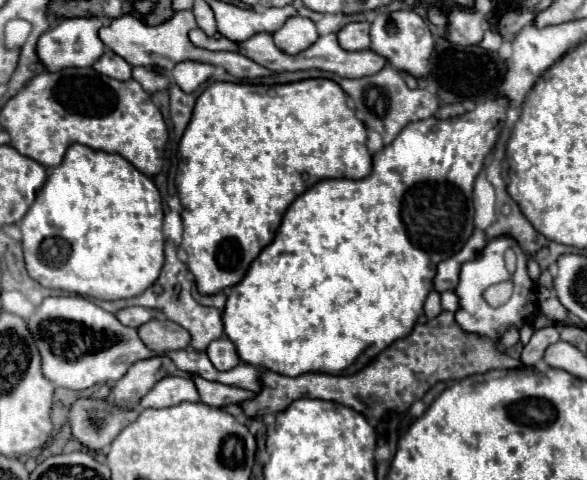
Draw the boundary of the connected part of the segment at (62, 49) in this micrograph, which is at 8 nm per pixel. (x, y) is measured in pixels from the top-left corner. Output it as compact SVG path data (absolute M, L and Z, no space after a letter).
M74 18L60 22L54 30L48 30L40 36L36 52L40 62L50 72L58 72L60 68L86 68L92 66L104 52L104 44L98 38L98 28L102 26L100 18Z

